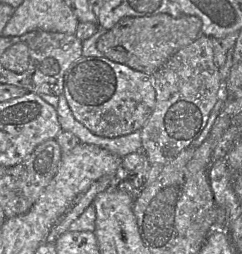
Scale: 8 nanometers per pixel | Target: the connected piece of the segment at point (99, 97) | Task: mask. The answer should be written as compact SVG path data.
M104 56L84 57L75 61L64 75L63 94L77 121L98 136L115 138L140 131L156 102L153 75L136 71L124 64L113 62Z

